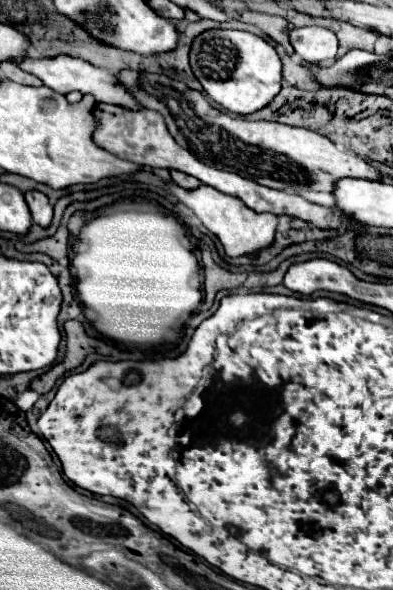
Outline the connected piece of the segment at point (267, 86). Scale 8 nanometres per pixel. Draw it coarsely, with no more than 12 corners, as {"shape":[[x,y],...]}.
{"shape":[[209,29],[189,61],[223,109],[253,113],[281,91],[261,37]]}

